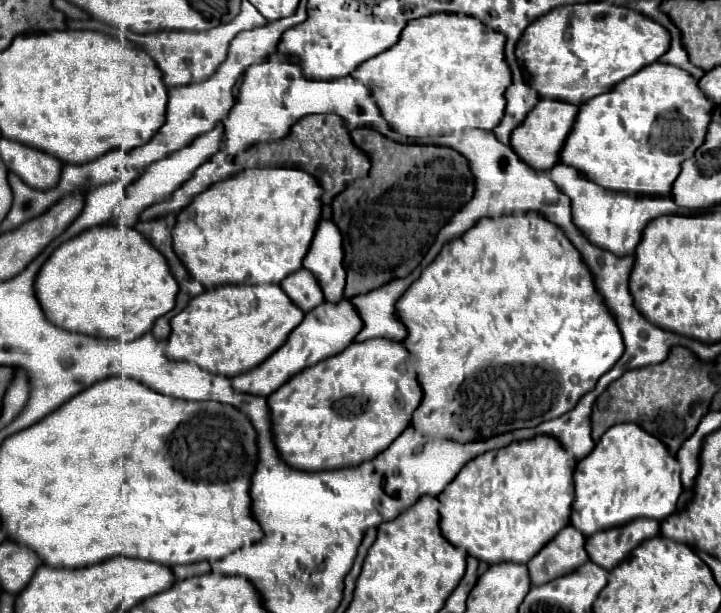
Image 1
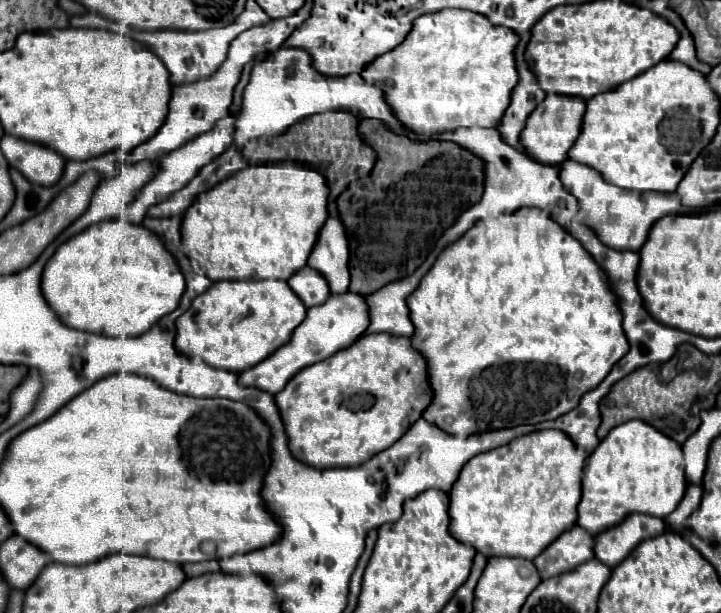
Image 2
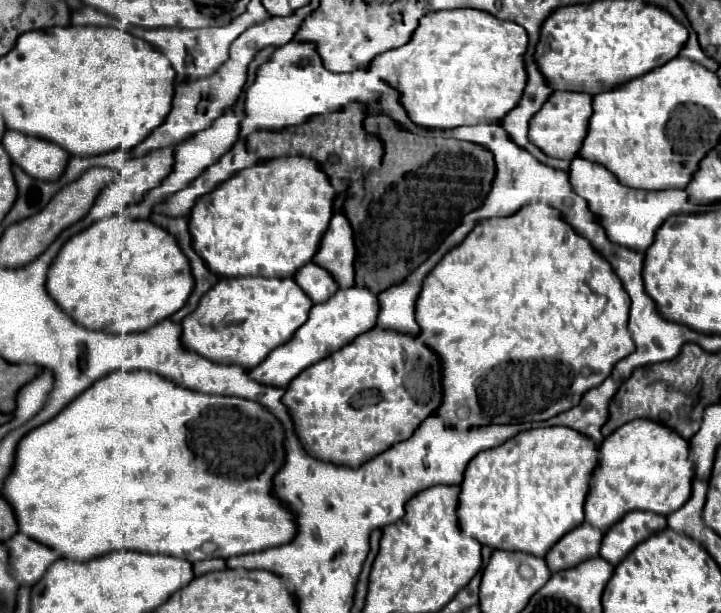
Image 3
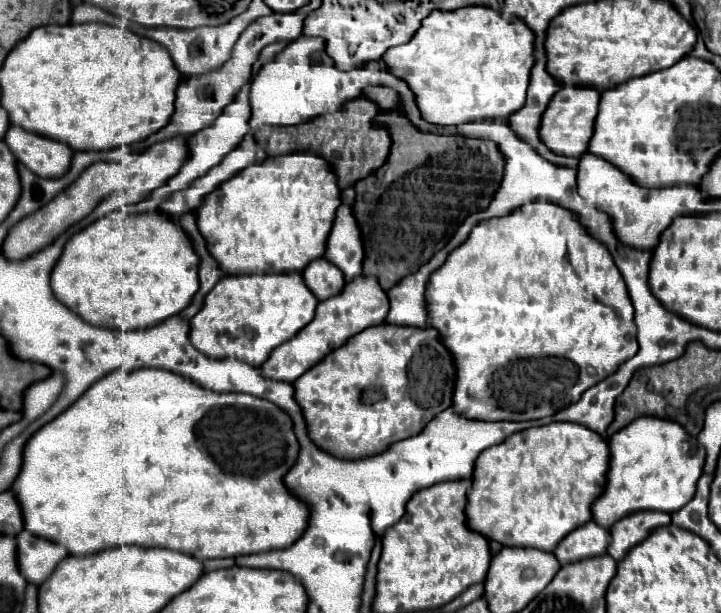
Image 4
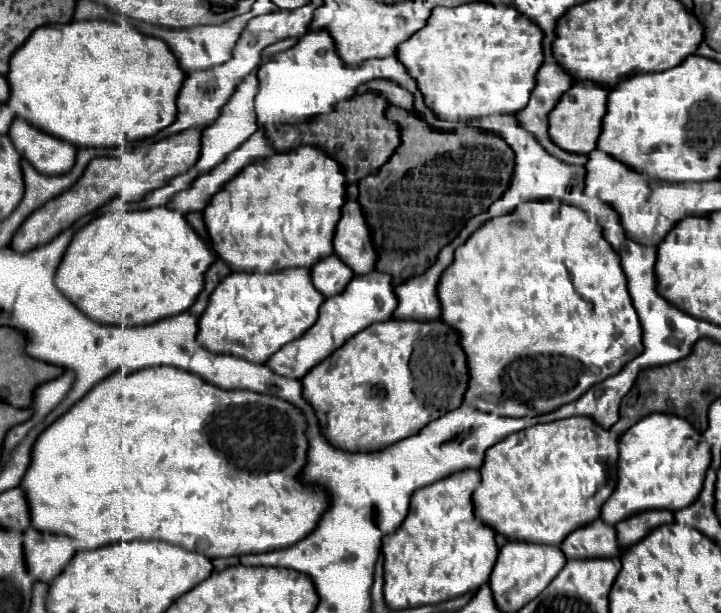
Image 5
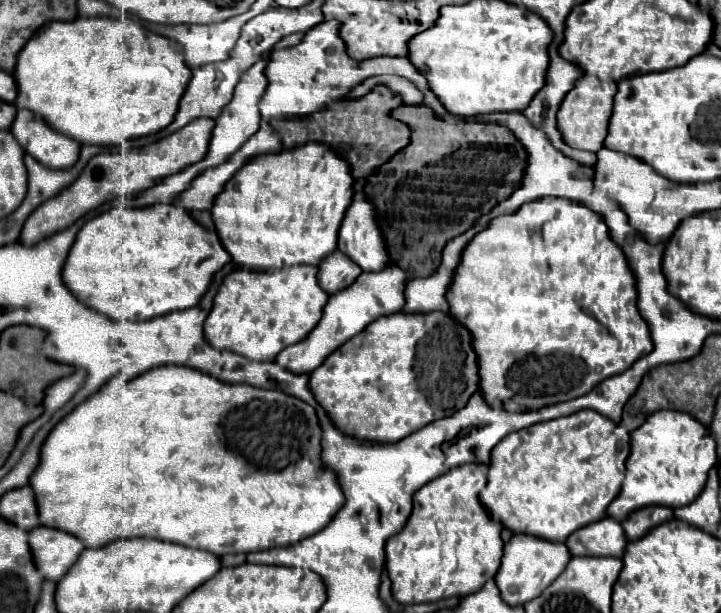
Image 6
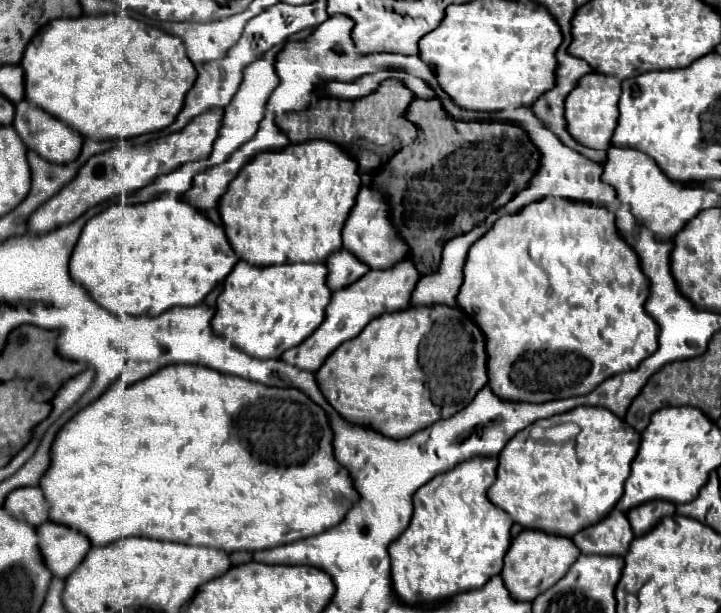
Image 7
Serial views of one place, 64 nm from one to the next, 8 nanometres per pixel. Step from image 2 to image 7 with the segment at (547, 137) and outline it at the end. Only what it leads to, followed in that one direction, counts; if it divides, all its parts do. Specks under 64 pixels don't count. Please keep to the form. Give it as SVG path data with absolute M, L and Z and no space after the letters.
M588 72L586 76L582 76L576 88L568 94L564 104L564 120L570 136L582 146L594 150L606 150L610 146L610 138L618 120L618 96L620 96L618 78L596 74L596 72Z

